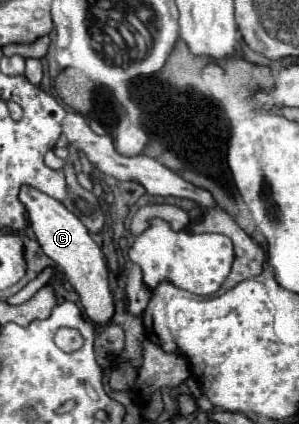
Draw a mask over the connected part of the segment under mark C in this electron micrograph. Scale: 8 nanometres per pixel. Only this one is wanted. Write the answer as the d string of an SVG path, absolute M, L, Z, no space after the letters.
M23 187L23 191L19 193L19 199L27 207L29 223L37 235L41 249L45 251L47 257L51 257L57 263L57 267L63 271L67 281L79 293L87 317L97 325L105 325L107 321L111 321L115 313L115 305L113 305L113 293L109 287L109 269L107 269L103 251L91 239L81 219L71 211L67 211L65 205L59 203L57 199L51 199L49 195L43 195L41 191L35 191L31 187Z

